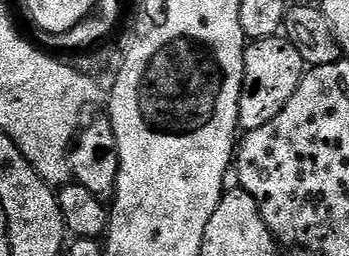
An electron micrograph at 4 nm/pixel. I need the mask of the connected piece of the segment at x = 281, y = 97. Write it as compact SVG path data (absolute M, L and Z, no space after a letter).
M285 37L253 40L246 48L244 57L244 81L238 106L238 126L243 132L260 129L260 125L268 125L288 101L292 101L292 93L300 85L302 76L307 70L306 63L300 57L296 45L292 45Z

